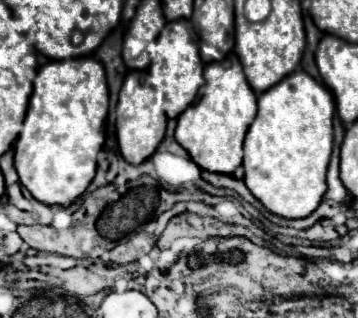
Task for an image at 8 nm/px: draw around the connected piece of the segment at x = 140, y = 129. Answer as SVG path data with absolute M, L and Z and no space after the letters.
M132 70L119 92L118 106L116 106L116 136L118 136L118 149L128 164L142 164L148 160L166 132L166 114L164 114L164 96L156 92L146 82L146 70Z

